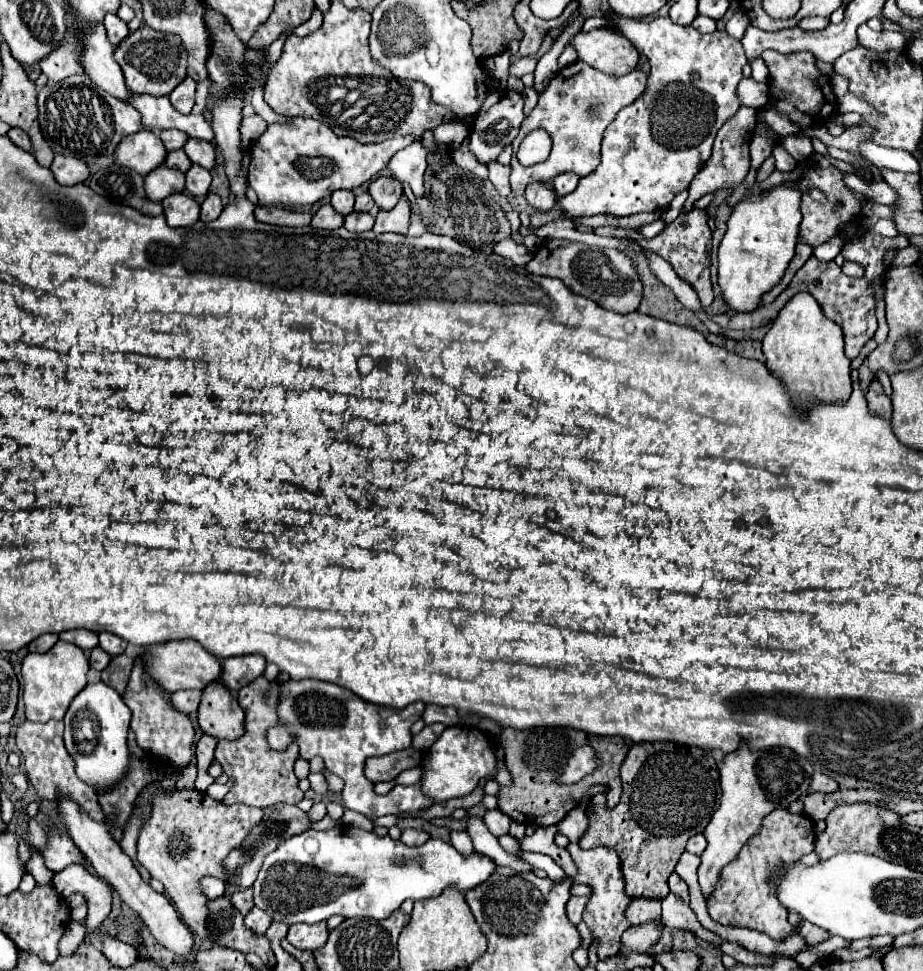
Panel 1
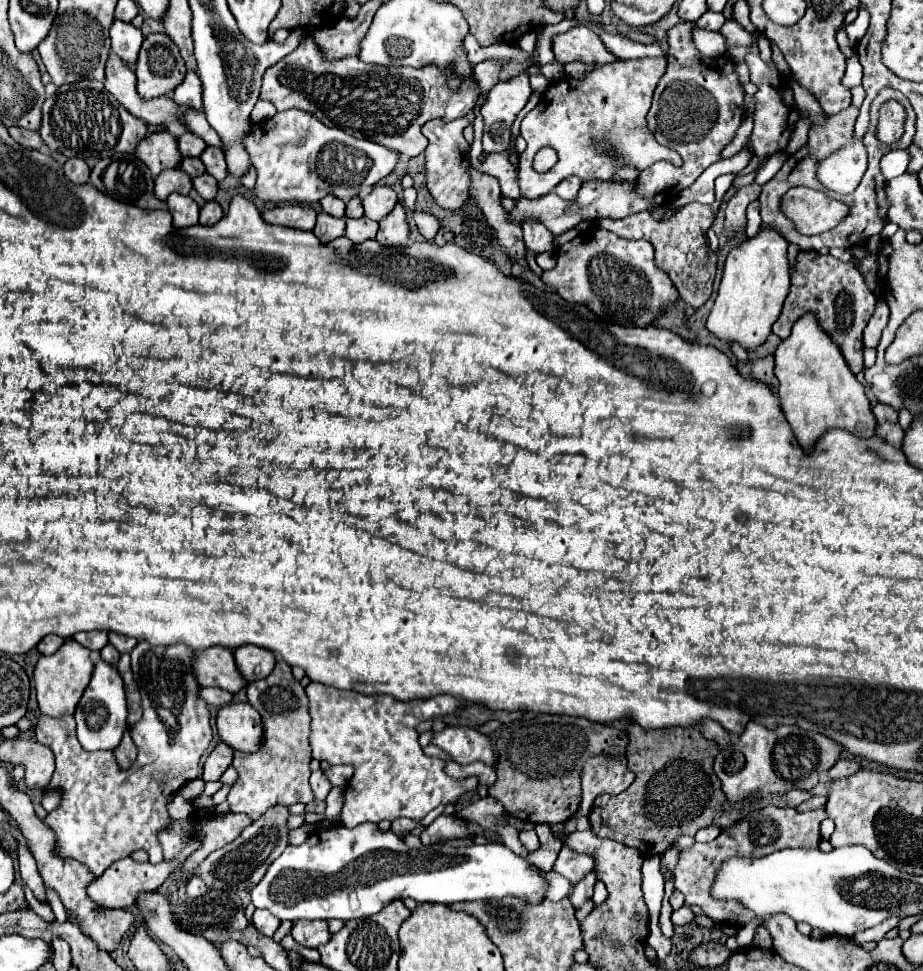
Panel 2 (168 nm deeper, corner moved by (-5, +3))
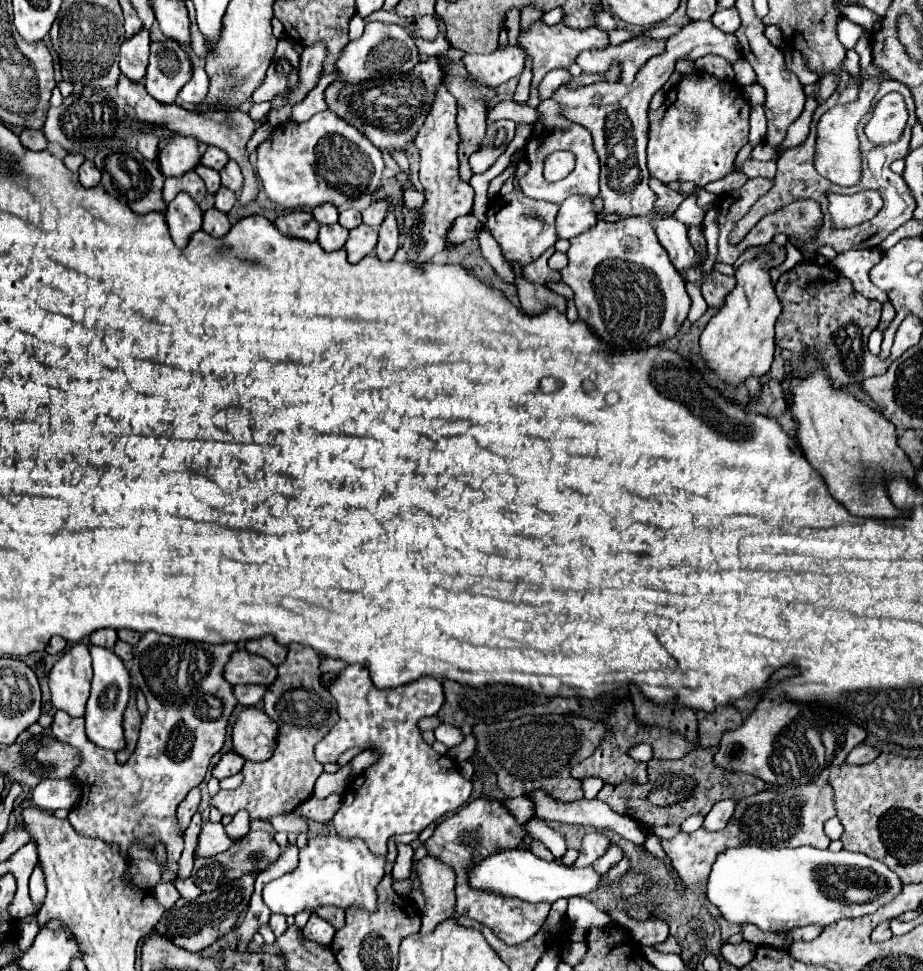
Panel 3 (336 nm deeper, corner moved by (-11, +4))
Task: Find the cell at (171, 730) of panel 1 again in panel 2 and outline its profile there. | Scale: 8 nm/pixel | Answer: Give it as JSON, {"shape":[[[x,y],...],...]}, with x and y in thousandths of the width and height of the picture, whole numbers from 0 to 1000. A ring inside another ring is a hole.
{"shape":[[[152,660],[143,673],[143,693],[145,701],[154,716],[154,730],[156,736],[150,745],[143,747],[143,763],[150,769],[150,780],[141,792],[130,792],[122,773],[104,773],[98,775],[85,767],[82,761],[82,743],[78,736],[74,738],[52,738],[43,736],[39,745],[39,763],[46,767],[52,767],[59,773],[61,780],[61,794],[56,800],[56,808],[52,813],[61,813],[67,817],[69,825],[65,833],[56,835],[48,848],[59,854],[63,862],[63,872],[67,883],[78,883],[100,895],[102,901],[111,901],[124,887],[139,883],[141,878],[156,874],[163,878],[163,889],[176,887],[176,872],[171,868],[171,858],[182,854],[184,839],[182,839],[182,827],[189,821],[189,817],[202,808],[204,804],[212,802],[215,798],[215,786],[221,773],[225,771],[230,763],[230,749],[228,749],[228,728],[225,724],[215,716],[217,705],[210,695],[210,677],[212,670],[204,664],[176,664],[167,666],[160,660]]]}

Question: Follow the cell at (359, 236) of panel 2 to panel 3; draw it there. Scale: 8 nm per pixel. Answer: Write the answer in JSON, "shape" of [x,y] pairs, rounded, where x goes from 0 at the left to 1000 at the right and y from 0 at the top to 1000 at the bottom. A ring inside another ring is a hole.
{"shape":[[[390,231],[386,235],[379,237],[379,243],[373,251],[375,260],[377,260],[377,268],[381,272],[390,270],[394,264],[403,262],[405,255],[407,255],[407,249],[410,249],[410,239],[397,231]]]}

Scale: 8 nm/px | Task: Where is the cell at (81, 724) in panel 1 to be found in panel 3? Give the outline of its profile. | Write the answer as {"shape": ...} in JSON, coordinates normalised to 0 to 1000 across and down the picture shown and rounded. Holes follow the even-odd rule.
{"shape":[[[98,665],[100,684],[102,684],[102,698],[100,698],[100,713],[93,727],[93,758],[111,770],[130,772],[134,770],[134,750],[132,750],[132,737],[137,731],[137,725],[141,721],[141,694],[134,688],[132,680],[117,667]]]}

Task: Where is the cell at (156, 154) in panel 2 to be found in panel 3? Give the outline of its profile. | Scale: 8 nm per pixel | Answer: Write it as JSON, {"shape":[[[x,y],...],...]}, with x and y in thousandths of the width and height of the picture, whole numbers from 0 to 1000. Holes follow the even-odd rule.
{"shape":[[[189,138],[182,144],[173,144],[171,169],[176,181],[197,181],[217,167],[215,146],[206,140]]]}

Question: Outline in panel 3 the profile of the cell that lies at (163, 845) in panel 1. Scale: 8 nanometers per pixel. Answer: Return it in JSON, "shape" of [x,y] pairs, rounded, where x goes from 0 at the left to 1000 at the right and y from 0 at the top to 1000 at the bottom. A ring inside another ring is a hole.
{"shape":[[[260,834],[260,836],[254,838],[251,847],[247,849],[247,861],[251,865],[258,865],[258,863],[267,861],[269,857],[271,857],[271,840],[269,840],[267,834]]]}

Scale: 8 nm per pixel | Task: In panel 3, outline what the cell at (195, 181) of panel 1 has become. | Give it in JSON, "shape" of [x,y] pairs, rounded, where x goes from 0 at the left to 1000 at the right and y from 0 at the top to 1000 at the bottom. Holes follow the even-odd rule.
{"shape":[[[238,192],[238,196],[234,198],[234,210],[232,212],[236,216],[241,216],[241,218],[249,218],[249,214],[254,212],[254,208],[256,208],[256,200],[249,198],[247,194]]]}

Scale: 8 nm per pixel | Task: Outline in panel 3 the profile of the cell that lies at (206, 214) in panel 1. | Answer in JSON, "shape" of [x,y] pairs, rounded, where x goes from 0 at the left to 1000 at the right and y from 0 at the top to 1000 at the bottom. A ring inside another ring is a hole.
{"shape":[[[228,214],[221,218],[221,231],[219,231],[219,237],[238,245],[243,243],[247,237],[249,237],[249,229],[247,229],[247,222],[243,218],[236,218],[234,214]]]}

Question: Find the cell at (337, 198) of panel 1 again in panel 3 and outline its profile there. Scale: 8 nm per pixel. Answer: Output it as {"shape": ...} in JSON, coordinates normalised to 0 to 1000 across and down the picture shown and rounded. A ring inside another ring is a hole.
{"shape":[[[349,210],[349,212],[342,212],[338,216],[338,222],[347,229],[347,231],[364,231],[366,229],[366,214],[360,212],[360,210]]]}

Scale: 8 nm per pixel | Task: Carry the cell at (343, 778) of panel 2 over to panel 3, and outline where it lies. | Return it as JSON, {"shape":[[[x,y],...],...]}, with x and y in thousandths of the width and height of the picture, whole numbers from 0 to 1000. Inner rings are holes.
{"shape":[[[401,772],[390,774],[390,777],[379,785],[379,793],[381,793],[381,797],[379,797],[379,799],[384,801],[384,799],[392,797],[392,795],[394,795],[403,785],[405,785],[405,781],[407,781],[407,779],[405,779],[405,774],[401,774]]]}

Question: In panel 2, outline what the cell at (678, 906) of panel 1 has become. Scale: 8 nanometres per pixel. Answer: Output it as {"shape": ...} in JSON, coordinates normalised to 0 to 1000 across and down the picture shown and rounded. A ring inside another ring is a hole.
{"shape":[[[739,934],[739,936],[735,936],[735,938],[728,940],[728,951],[730,951],[730,953],[743,953],[743,951],[748,951],[750,946],[752,946],[752,940],[750,940],[745,934]]]}

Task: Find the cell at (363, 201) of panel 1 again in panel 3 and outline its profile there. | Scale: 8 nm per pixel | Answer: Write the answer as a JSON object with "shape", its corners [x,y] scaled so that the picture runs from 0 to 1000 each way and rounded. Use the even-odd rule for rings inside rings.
{"shape":[[[377,214],[377,216],[371,216],[368,218],[368,227],[366,227],[373,235],[384,235],[384,233],[388,233],[390,229],[392,229],[392,222],[390,222],[390,218],[388,216],[384,216],[384,214]]]}

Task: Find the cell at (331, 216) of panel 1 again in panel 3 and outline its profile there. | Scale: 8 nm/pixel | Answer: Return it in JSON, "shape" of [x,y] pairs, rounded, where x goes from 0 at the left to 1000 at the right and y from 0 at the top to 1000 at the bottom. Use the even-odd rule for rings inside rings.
{"shape":[[[360,231],[360,233],[347,233],[347,243],[345,243],[345,251],[349,255],[353,255],[353,260],[362,260],[368,257],[375,251],[377,245],[377,237],[368,231]]]}

